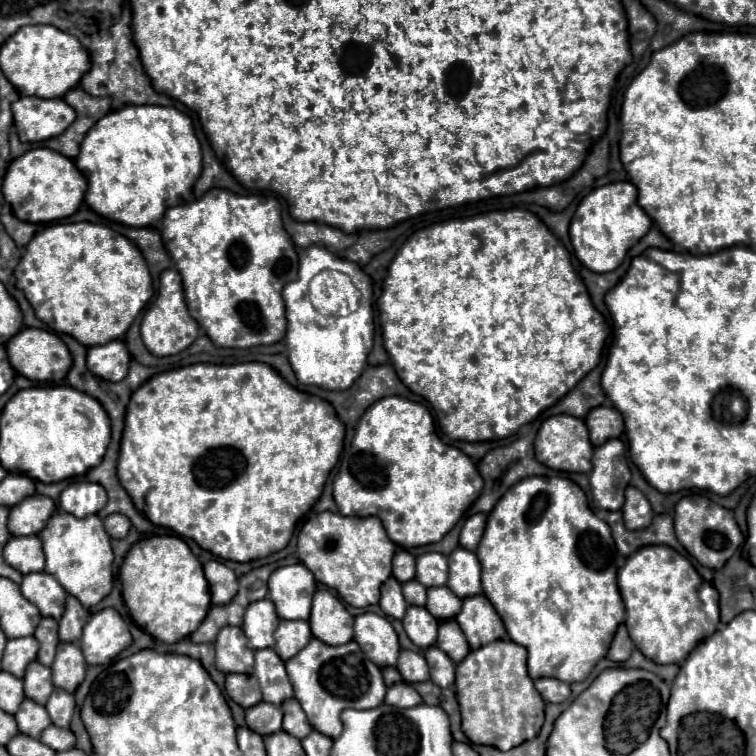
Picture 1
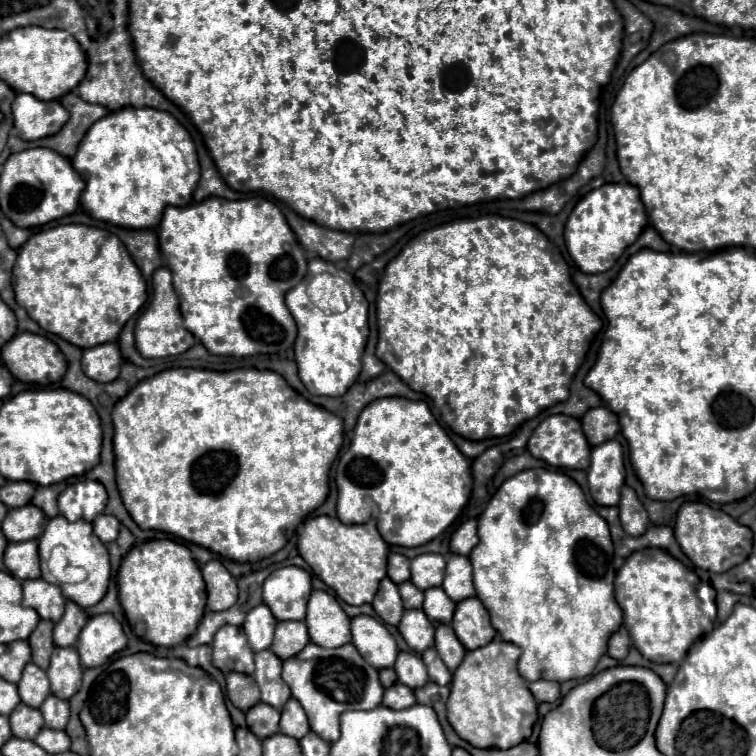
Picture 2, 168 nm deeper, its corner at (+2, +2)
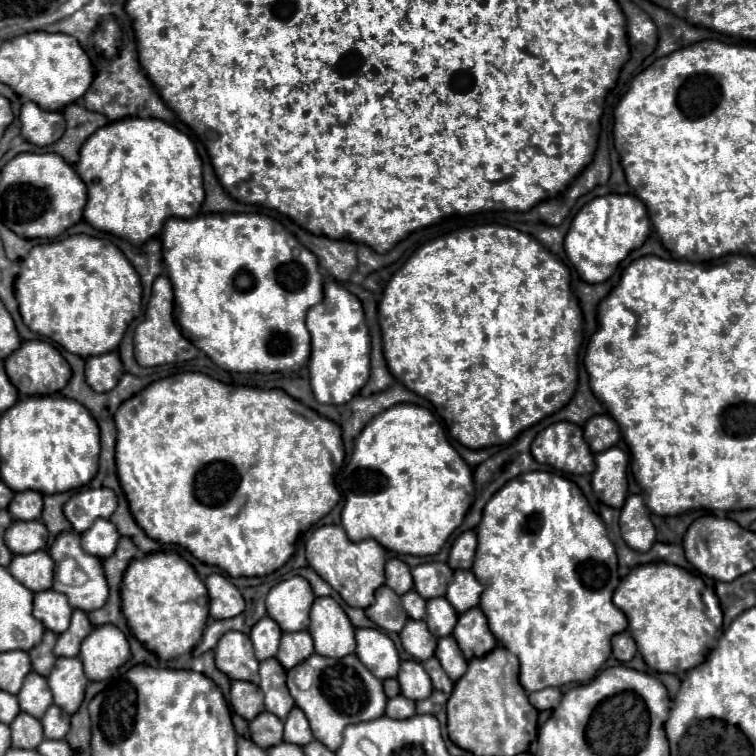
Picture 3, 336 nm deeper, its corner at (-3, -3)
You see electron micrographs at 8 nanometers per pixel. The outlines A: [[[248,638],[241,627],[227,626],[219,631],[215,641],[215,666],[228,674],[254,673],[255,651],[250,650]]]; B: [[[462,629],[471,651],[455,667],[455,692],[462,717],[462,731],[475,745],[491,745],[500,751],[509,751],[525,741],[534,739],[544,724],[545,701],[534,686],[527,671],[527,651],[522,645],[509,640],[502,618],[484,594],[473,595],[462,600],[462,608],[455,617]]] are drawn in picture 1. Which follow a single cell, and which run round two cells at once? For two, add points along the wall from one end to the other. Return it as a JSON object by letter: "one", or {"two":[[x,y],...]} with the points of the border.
{"A":"one","B":{"two":[[507,637],[497,638],[487,644],[483,644],[479,648],[471,650]]}}

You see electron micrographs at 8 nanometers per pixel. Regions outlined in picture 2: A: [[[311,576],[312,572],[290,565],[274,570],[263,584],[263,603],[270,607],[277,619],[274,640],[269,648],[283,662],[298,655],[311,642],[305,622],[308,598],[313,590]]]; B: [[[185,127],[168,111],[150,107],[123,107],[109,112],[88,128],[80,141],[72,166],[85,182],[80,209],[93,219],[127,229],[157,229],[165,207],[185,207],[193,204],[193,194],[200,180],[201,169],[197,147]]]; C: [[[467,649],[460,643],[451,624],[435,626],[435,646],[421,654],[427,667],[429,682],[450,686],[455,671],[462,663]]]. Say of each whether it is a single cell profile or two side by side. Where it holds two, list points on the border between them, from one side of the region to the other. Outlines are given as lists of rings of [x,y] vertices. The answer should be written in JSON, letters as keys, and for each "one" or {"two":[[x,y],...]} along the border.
{"A":{"two":[[304,620],[290,619],[277,622]]},"B":"one","C":{"two":[[434,646],[439,657],[452,672]]}}

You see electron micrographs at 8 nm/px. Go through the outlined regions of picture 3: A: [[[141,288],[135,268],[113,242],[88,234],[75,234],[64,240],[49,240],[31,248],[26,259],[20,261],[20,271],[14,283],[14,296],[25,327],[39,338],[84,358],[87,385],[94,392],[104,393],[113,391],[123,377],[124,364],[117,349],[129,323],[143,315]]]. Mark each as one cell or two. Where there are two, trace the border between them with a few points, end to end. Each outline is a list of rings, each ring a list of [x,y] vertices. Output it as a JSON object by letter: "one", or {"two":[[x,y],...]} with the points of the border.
{"A":{"two":[[116,350],[101,352],[98,355],[91,355],[85,359]]}}

